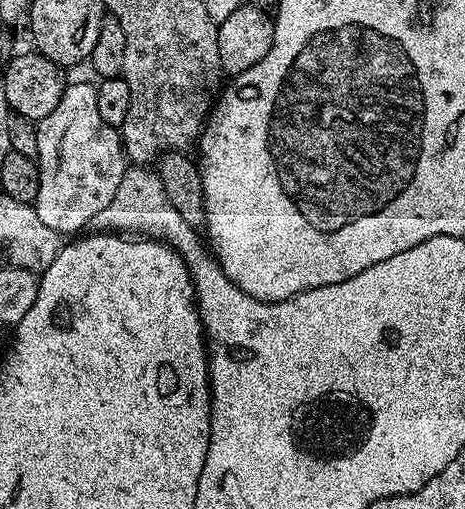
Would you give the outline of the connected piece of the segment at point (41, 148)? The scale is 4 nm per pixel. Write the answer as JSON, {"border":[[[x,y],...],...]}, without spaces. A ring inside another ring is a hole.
{"border":[[[76,81],[73,85],[72,82],[65,84],[58,107],[38,122],[36,130],[38,151],[35,160],[40,167],[40,186],[34,204],[38,219],[55,233],[79,234],[95,222],[98,211],[110,204],[114,191],[118,191],[118,183],[122,183],[126,158],[119,128],[106,123],[98,112],[96,85]]]}

